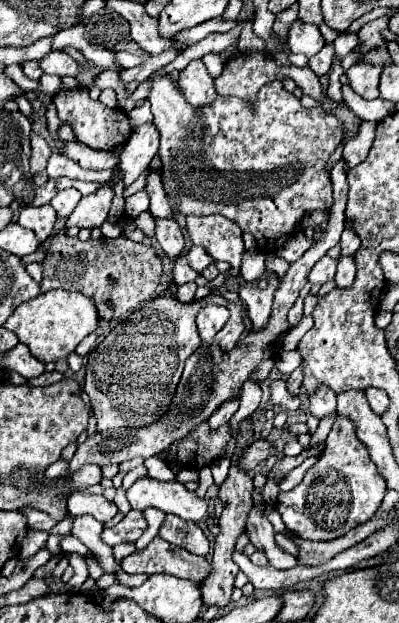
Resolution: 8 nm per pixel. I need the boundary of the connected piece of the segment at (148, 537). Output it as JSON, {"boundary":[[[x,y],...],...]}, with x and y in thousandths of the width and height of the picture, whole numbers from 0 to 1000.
{"boundary":[[[363,815],[363,819],[358,819],[358,828],[363,828],[363,835],[368,835],[368,841],[373,841],[373,848],[368,848],[368,851],[363,851],[363,857],[338,870],[343,883],[358,883],[358,880],[383,867],[383,860],[393,857],[393,851],[398,851],[398,844],[404,844],[409,831],[414,831],[414,825],[409,825],[409,822],[398,822],[393,815]]]}

